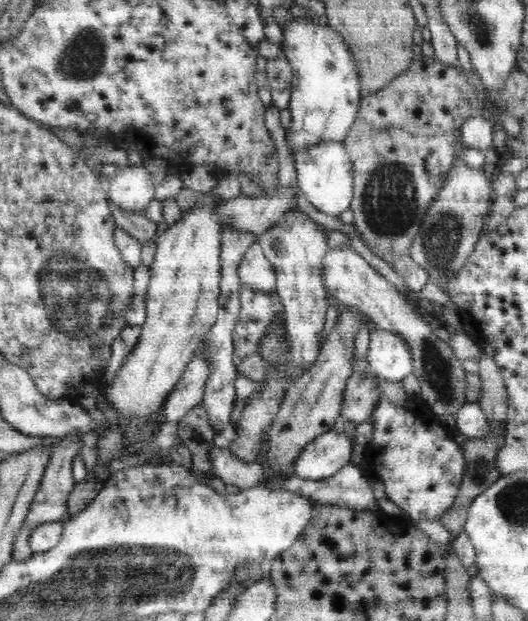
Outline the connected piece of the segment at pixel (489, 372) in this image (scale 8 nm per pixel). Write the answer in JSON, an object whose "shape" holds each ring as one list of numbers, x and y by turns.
{"shape":[[482,351,478,362,478,376,482,381,482,390,477,402,485,417,493,424,498,424,501,421,507,422,507,401,509,398,501,370,492,357,485,355]]}

